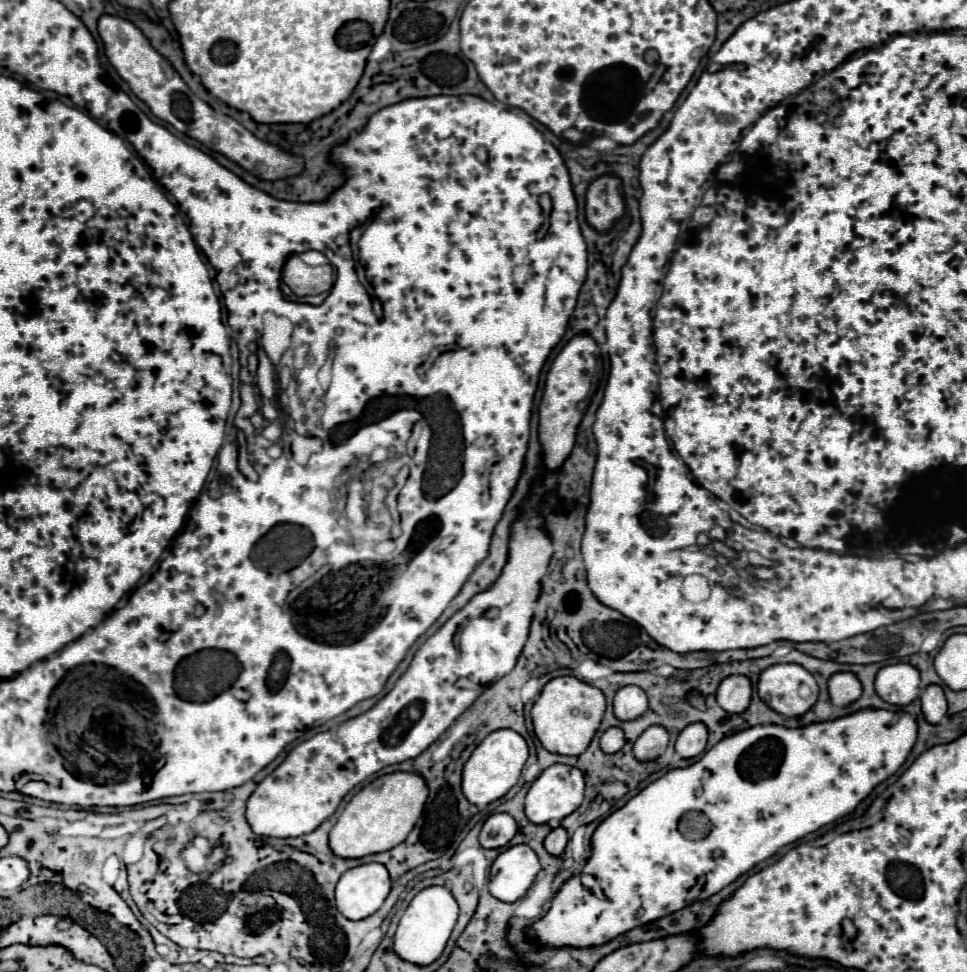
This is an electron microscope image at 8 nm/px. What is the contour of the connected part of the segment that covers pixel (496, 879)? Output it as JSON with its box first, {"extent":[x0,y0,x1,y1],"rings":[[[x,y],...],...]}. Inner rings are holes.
{"extent":[488,845,538,903],"rings":[[[528,845],[508,847],[492,863],[488,889],[498,901],[514,903],[530,889],[538,871],[538,855]]]}

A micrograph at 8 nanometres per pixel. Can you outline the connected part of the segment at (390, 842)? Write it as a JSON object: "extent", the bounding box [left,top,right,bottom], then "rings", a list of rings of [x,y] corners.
{"extent":[330,773,428,859],"rings":[[[390,773],[378,777],[376,781],[360,789],[344,807],[342,815],[330,831],[330,849],[342,859],[360,859],[396,847],[414,829],[424,809],[426,797],[428,787],[420,775]]]}

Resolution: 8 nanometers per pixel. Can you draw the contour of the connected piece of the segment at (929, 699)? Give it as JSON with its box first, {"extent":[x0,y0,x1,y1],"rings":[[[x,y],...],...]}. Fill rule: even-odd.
{"extent":[920,685,946,725],"rings":[[[928,685],[928,687],[922,691],[920,703],[922,703],[924,719],[926,719],[928,723],[932,723],[932,725],[940,723],[942,717],[946,715],[946,697],[944,697],[942,687],[938,687],[938,685]]]}

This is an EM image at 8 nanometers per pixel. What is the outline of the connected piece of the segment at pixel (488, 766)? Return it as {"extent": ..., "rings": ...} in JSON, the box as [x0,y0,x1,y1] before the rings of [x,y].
{"extent":[462,729,528,807],"rings":[[[512,729],[492,731],[470,755],[462,771],[462,791],[466,799],[478,807],[486,807],[488,803],[504,797],[518,781],[520,771],[528,759],[526,741]]]}

